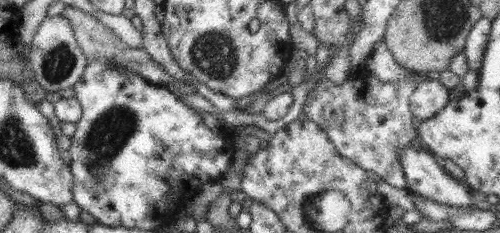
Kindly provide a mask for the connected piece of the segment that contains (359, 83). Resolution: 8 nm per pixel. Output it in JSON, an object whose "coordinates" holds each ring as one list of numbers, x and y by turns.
{"coordinates":[[365,62,355,75,341,84,335,84,327,77,316,83,308,92,302,114,305,114,309,120,318,124,319,128,325,131,328,139,334,144,341,156,353,161,367,172,377,173,381,180,391,184,391,186,405,189,407,179,405,179,405,173,401,167,401,150,411,146,411,141,418,134,416,119,411,112,409,102,413,90,423,80,427,81,428,78,423,78,419,71,415,71,415,75,405,77,405,79,397,79,393,83,379,81,379,78,371,73,371,69,367,67,367,62]]}

